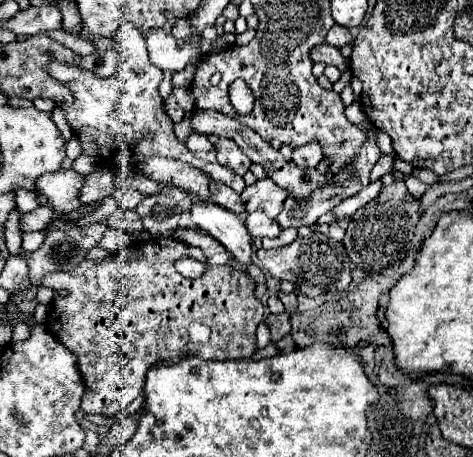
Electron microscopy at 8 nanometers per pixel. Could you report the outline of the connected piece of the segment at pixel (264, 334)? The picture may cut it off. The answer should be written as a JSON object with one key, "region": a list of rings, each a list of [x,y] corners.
{"region":[[[261,322],[258,325],[256,331],[256,343],[258,350],[265,348],[270,342],[271,342],[271,336],[269,328],[265,322]]]}

